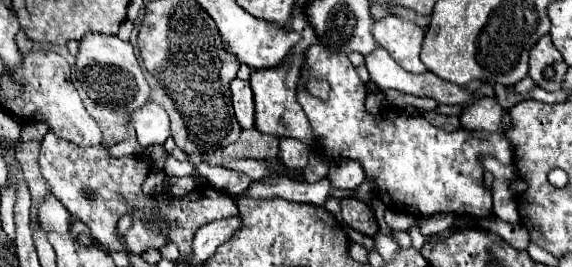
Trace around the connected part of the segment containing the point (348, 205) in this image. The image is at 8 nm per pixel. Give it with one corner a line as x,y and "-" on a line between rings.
344,198
344,200
340,200
340,206
342,206
342,220
352,230
356,230
364,236
374,236
380,230
378,220
368,204
354,200
354,198

